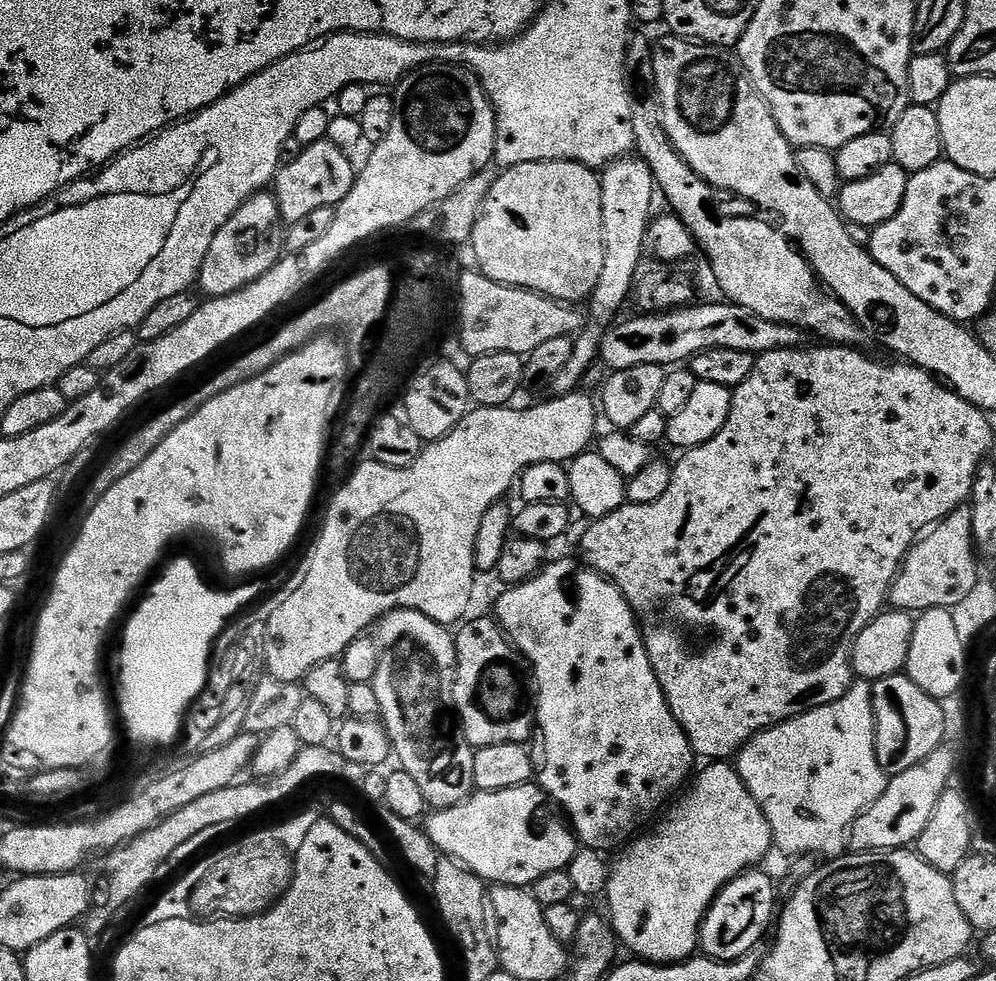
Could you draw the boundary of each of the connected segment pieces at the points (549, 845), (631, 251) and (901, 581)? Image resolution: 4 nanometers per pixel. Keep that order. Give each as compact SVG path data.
M532 782L510 790L476 790L461 804L433 811L433 816L427 817L428 838L440 854L459 862L484 882L528 888L542 874L565 871L578 850L578 841L567 823L552 824L545 832L532 825L544 800L544 789Z
M639 158L616 160L603 169L600 176L600 193L604 247L602 274L598 277L598 286L594 286L591 296L586 301L590 322L585 323L575 337L570 362L566 362L566 366L562 366L561 373L552 379L550 385L552 396L565 396L568 392L577 391L583 385L584 375L600 360L604 333L621 315L619 312L623 310L624 303L627 302L628 295L636 284L636 275L640 272L640 263L644 260L644 252L646 253L648 225L654 219L652 199L657 199L658 196L656 183L650 174L650 166L646 166L646 162Z
M967 507L955 508L946 519L932 525L904 555L896 579L892 581L890 604L909 614L928 612L931 608L951 609L974 589L978 553L972 539L972 514Z

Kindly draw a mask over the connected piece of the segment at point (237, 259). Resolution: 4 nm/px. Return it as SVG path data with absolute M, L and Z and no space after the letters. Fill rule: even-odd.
M265 190L256 193L255 196L251 196L232 215L230 222L226 222L226 226L222 226L222 230L218 230L218 234L214 234L214 242L210 242L210 250L200 267L198 288L205 292L203 294L205 297L213 298L215 296L229 296L246 286L250 286L252 282L262 278L262 274L266 274L266 270L270 270L281 260L282 253L285 251L285 235L286 225L280 219L280 211L278 210L278 202L275 195L271 191Z

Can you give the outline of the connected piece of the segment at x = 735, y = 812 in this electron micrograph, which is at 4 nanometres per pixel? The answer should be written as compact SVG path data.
M712 762L707 766L700 777L697 775L691 781L692 789L690 784L663 813L664 821L653 832L637 835L610 868L606 901L612 930L617 941L636 955L633 957L650 964L678 964L693 959L700 942L700 923L716 896L735 876L755 869L759 865L756 863L774 848L770 822L766 822L766 814L742 782L740 773L728 762Z

